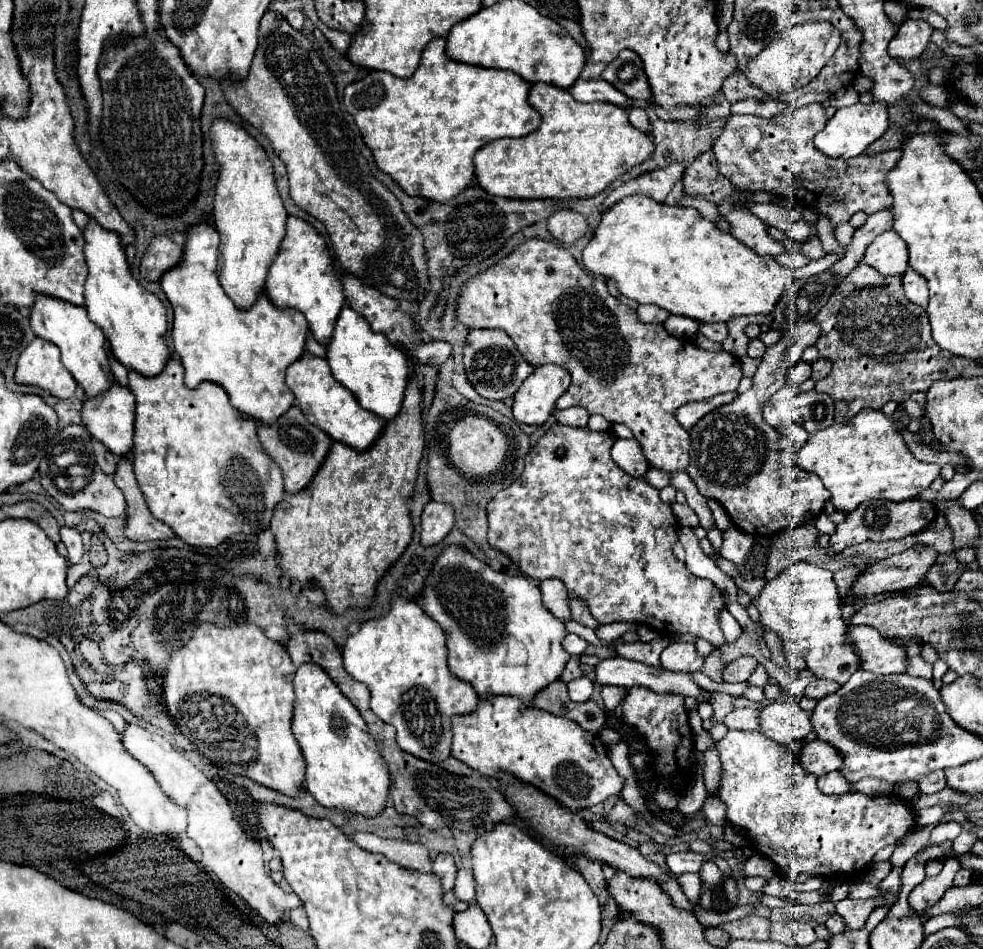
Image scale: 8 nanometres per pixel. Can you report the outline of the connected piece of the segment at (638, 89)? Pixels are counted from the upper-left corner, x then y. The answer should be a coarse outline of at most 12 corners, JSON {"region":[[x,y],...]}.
{"region":[[624,49],[602,79],[630,99],[650,99],[642,61]]}

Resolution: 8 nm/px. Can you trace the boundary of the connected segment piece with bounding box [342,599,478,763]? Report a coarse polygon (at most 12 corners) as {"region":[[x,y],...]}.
{"region":[[394,599],[342,649],[402,751],[452,755],[478,695],[448,671],[446,635]]}

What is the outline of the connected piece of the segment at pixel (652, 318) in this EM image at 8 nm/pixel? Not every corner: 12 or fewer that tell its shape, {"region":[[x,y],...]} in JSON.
{"region":[[638,305],[644,323],[664,323],[670,313],[656,305]]}

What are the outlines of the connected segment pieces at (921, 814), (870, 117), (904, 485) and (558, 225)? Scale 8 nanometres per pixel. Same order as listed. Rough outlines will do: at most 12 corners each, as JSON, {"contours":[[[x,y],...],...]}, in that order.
{"contours":[[[948,805],[916,809],[918,825],[936,825]],[[886,103],[838,109],[814,137],[828,157],[864,153],[888,129]],[[876,409],[810,435],[832,505],[906,501],[940,475]],[[560,209],[548,219],[550,235],[572,245],[588,231],[576,211]]]}

